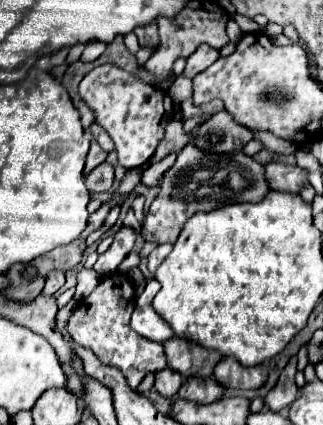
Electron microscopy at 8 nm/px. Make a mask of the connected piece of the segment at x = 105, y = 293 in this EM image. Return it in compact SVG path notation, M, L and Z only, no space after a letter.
M115 272L101 278L99 286L81 302L77 302L73 316L67 320L67 330L77 344L89 348L103 364L119 368L125 374L127 384L137 390L137 386L149 372L159 372L161 368L165 368L165 352L161 344L145 340L143 336L137 336L137 332L129 330L129 320L135 304L133 296L135 290L129 276Z

